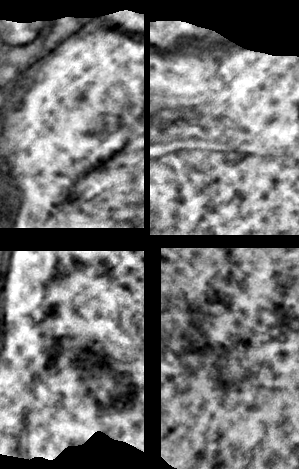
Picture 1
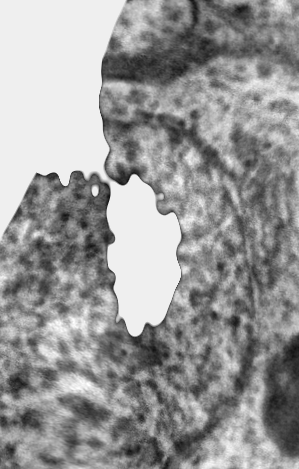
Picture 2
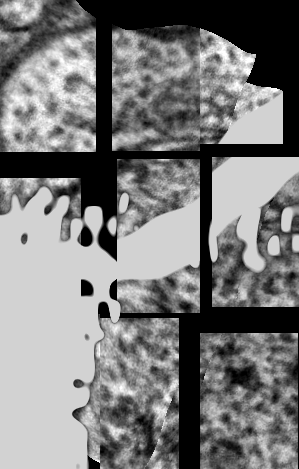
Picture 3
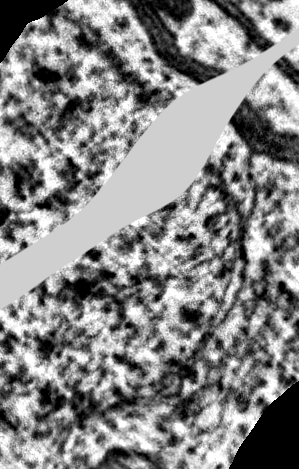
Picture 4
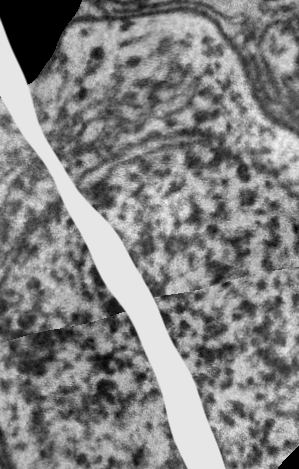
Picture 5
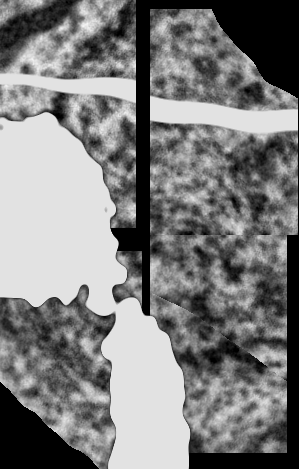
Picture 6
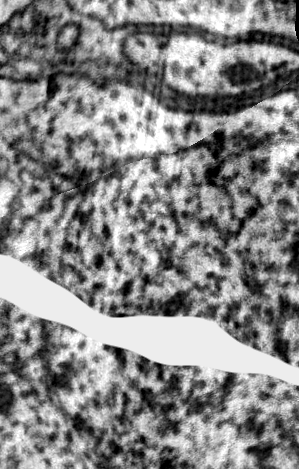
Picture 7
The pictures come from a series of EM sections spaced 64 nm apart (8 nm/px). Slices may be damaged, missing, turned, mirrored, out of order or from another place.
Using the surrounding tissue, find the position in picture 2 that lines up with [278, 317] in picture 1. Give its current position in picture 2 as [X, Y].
[105, 338]

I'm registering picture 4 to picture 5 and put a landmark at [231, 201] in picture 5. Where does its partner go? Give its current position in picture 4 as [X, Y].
[182, 208]

